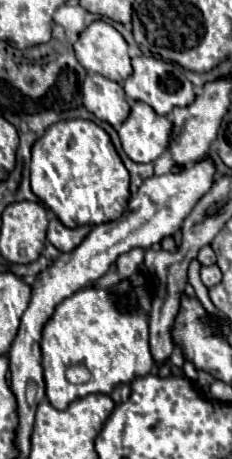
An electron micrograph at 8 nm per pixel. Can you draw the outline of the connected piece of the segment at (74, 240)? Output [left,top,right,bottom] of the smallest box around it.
[48,214,90,252]

